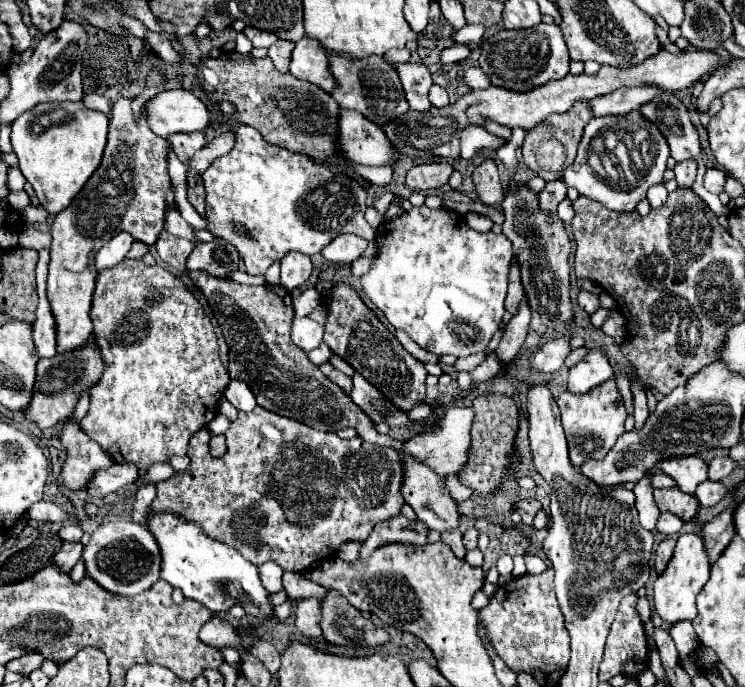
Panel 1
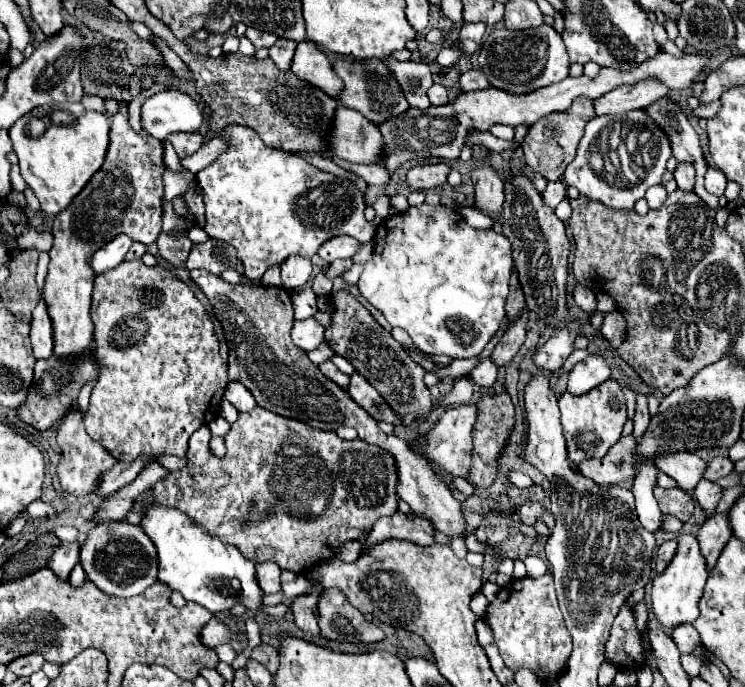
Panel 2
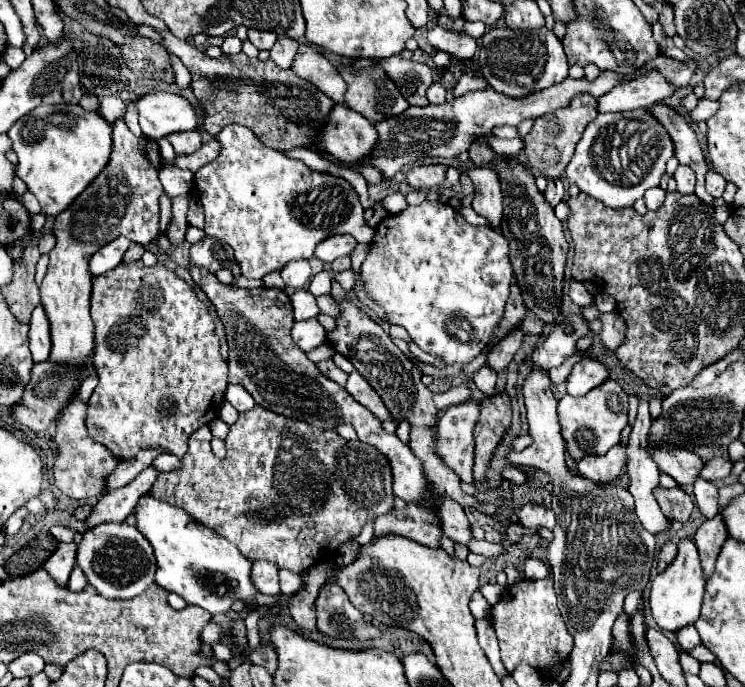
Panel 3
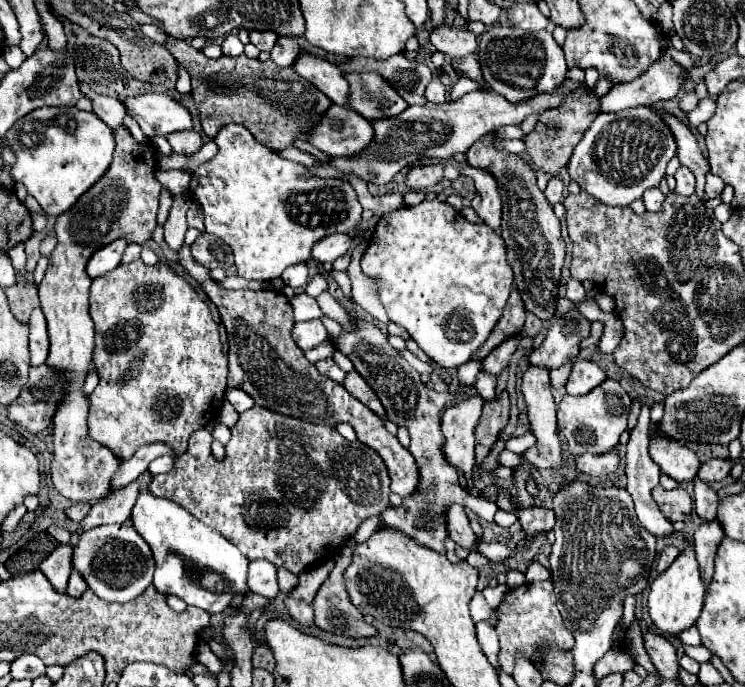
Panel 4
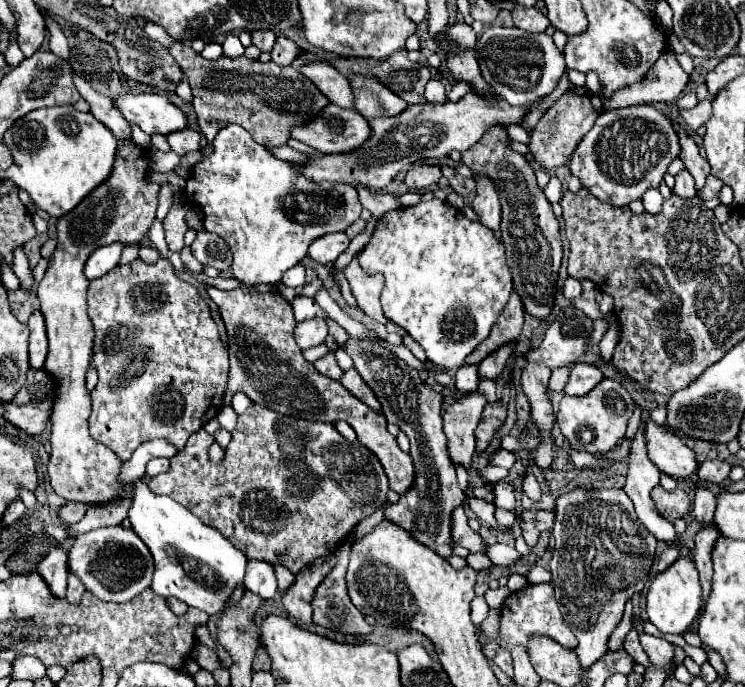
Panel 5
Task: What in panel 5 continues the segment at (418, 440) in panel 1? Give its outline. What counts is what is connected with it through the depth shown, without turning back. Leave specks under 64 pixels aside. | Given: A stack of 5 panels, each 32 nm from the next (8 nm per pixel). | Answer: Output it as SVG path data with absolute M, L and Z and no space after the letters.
M476 390L444 410L444 434L448 438L448 456L452 464L460 464L464 468L472 464L476 442L474 430L484 406L486 398Z

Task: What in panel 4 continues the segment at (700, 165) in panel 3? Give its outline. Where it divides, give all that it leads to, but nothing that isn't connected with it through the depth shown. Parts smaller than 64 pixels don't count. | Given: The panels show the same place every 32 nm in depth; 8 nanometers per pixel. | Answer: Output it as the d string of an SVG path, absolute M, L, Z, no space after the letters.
M656 110L656 112L658 112L658 116L664 120L664 124L670 128L670 132L672 132L676 144L678 144L676 156L678 156L680 162L682 162L684 166L688 166L688 168L694 172L694 176L696 176L696 196L706 202L708 196L706 196L706 192L704 192L704 176L706 176L706 172L710 172L710 164L708 164L708 160L702 156L702 150L700 150L700 146L698 146L696 136L692 134L690 126L688 126L686 122L678 120L674 114L664 112L664 110Z

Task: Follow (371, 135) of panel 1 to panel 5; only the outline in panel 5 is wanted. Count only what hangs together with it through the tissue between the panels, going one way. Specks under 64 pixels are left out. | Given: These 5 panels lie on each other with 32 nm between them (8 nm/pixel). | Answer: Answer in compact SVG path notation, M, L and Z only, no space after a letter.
M328 104L314 124L296 128L292 136L322 154L342 154L360 148L370 138L370 124L356 110Z

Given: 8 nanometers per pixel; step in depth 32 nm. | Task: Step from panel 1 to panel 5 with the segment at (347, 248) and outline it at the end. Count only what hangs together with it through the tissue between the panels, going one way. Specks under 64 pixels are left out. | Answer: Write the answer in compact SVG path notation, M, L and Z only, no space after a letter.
M346 234L336 236L320 236L320 240L312 242L312 248L308 250L308 256L320 264L334 262L350 244L350 238Z

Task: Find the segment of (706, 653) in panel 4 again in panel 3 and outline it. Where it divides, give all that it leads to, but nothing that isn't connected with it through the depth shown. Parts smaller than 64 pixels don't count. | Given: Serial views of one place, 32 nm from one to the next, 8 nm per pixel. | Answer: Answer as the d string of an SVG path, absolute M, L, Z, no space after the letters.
M702 644L694 647L692 650L689 650L688 653L701 663L710 662L710 661L716 663L718 660L716 656L714 656L714 654L712 654L712 652L710 652L710 650L708 650Z

